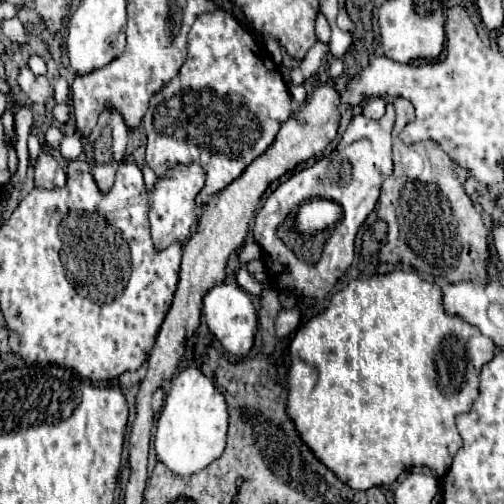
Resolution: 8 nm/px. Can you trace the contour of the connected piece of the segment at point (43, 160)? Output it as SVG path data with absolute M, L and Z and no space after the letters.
M42 150L38 156L38 164L34 170L34 184L36 188L62 188L66 184L66 172L46 150Z

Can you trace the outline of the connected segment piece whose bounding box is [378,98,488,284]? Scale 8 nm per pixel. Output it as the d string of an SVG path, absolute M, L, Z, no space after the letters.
M396 98L394 108L394 172L384 180L378 200L378 218L388 224L388 242L378 254L380 262L408 264L446 282L474 280L486 284L488 274L482 262L488 252L488 228L484 226L482 214L476 212L470 196L464 192L454 162L436 142L418 144L414 146L414 150L418 150L416 154L406 154L406 146L400 142L398 134L404 124L412 122L414 108L404 98Z

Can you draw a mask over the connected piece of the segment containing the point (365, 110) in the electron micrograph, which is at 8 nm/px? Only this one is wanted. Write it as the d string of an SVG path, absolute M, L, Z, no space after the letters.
M368 98L362 106L362 114L368 118L382 118L384 116L384 108L386 108L386 100L384 98Z

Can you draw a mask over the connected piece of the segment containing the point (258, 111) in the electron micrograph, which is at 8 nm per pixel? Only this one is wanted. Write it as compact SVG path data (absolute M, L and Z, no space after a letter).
M224 10L204 12L196 18L188 32L188 58L180 68L180 74L150 100L150 108L144 116L146 164L160 178L164 178L166 172L176 168L178 164L194 162L202 166L202 170L206 172L206 182L196 196L196 204L204 206L212 194L232 184L252 160L266 152L290 114L292 96L266 48L260 46L252 38L252 34L236 22L232 14Z

